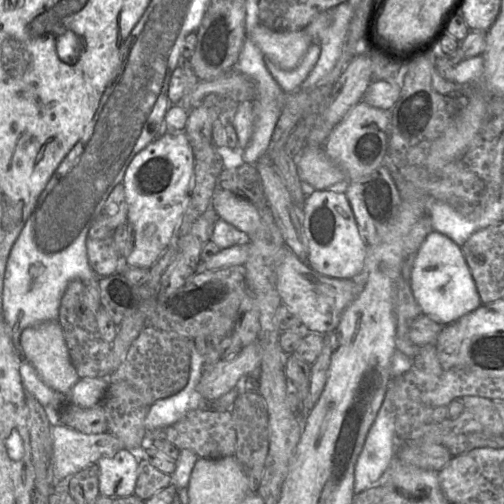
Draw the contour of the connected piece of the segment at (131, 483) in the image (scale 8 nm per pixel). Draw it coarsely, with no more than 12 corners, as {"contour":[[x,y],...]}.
{"contour":[[125,448],[98,460],[99,495],[134,494],[139,457]]}

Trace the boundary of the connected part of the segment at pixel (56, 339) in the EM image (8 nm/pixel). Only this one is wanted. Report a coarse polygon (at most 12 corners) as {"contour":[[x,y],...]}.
{"contour":[[58,320],[25,328],[23,358],[66,395],[80,380]]}

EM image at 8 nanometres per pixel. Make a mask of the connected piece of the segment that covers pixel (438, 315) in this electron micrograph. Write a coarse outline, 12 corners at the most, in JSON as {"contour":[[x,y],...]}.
{"contour":[[432,231],[410,288],[442,325],[482,305],[462,247]]}

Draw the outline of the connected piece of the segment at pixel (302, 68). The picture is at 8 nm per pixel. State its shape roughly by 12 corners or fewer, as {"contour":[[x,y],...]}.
{"contour":[[312,42],[292,70],[281,69],[269,57],[269,72],[286,93],[297,91],[317,64],[320,43]]}

